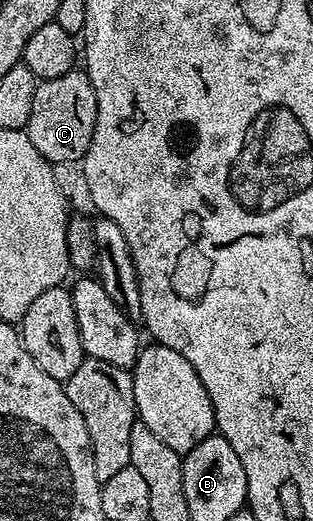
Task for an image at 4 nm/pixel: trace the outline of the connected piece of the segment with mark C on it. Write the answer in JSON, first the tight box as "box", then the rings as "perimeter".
{"box":[26,70,97,166],"perimeter":[[[73,70],[69,74],[61,74],[61,78],[49,78],[38,81],[33,94],[33,111],[29,113],[26,134],[29,142],[37,146],[37,150],[52,166],[59,164],[78,165],[89,150],[89,142],[93,142],[93,130],[97,122],[97,94],[93,90],[93,82],[86,71]]]}

